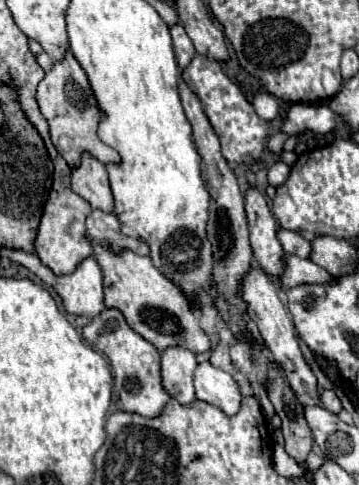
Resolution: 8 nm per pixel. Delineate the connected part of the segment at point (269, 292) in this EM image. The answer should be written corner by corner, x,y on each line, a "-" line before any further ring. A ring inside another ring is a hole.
253,267
241,281
241,297
249,303
249,317
255,321
255,325
259,327
259,333
265,341
265,345
271,349
277,365
285,371
287,381
291,383
291,389
297,395
309,395
309,397
317,397
319,389
317,389
317,379
313,369
309,367
309,363
305,361
299,341
297,341
297,333
295,333
295,325
291,321
291,315
285,311
279,295
277,295
277,287
275,283
269,279
269,275
261,269
261,267

